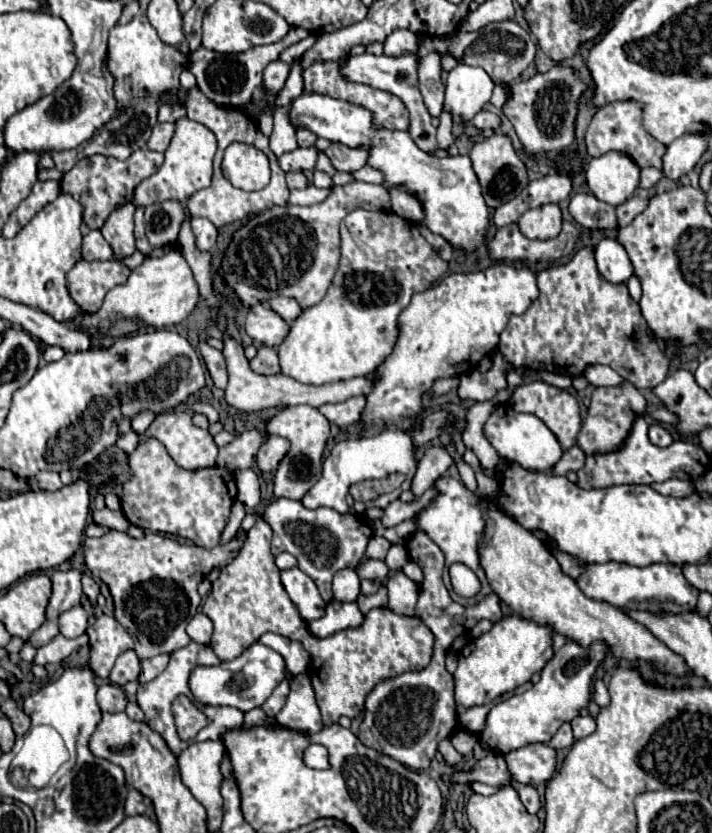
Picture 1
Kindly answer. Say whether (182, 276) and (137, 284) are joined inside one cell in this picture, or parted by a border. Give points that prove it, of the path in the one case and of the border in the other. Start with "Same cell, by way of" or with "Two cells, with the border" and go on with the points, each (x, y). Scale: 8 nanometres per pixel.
Same cell, by way of (166, 288)

